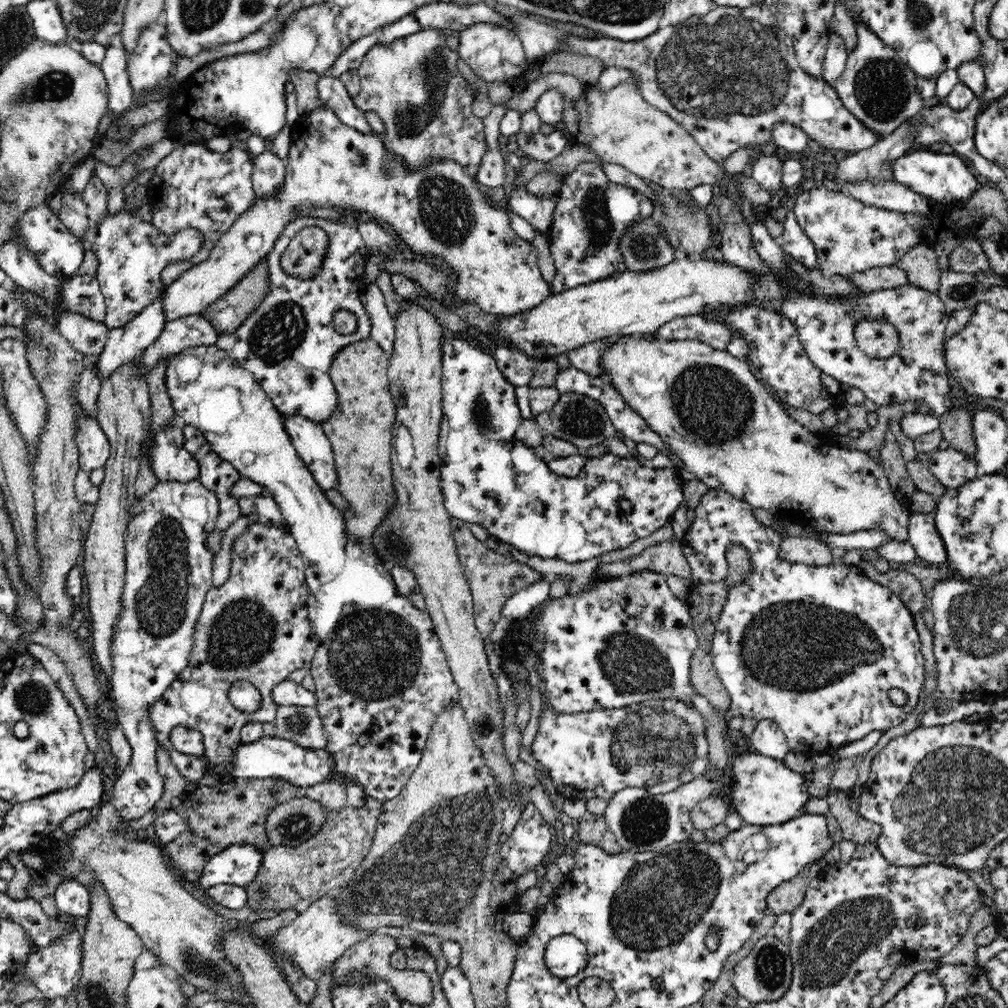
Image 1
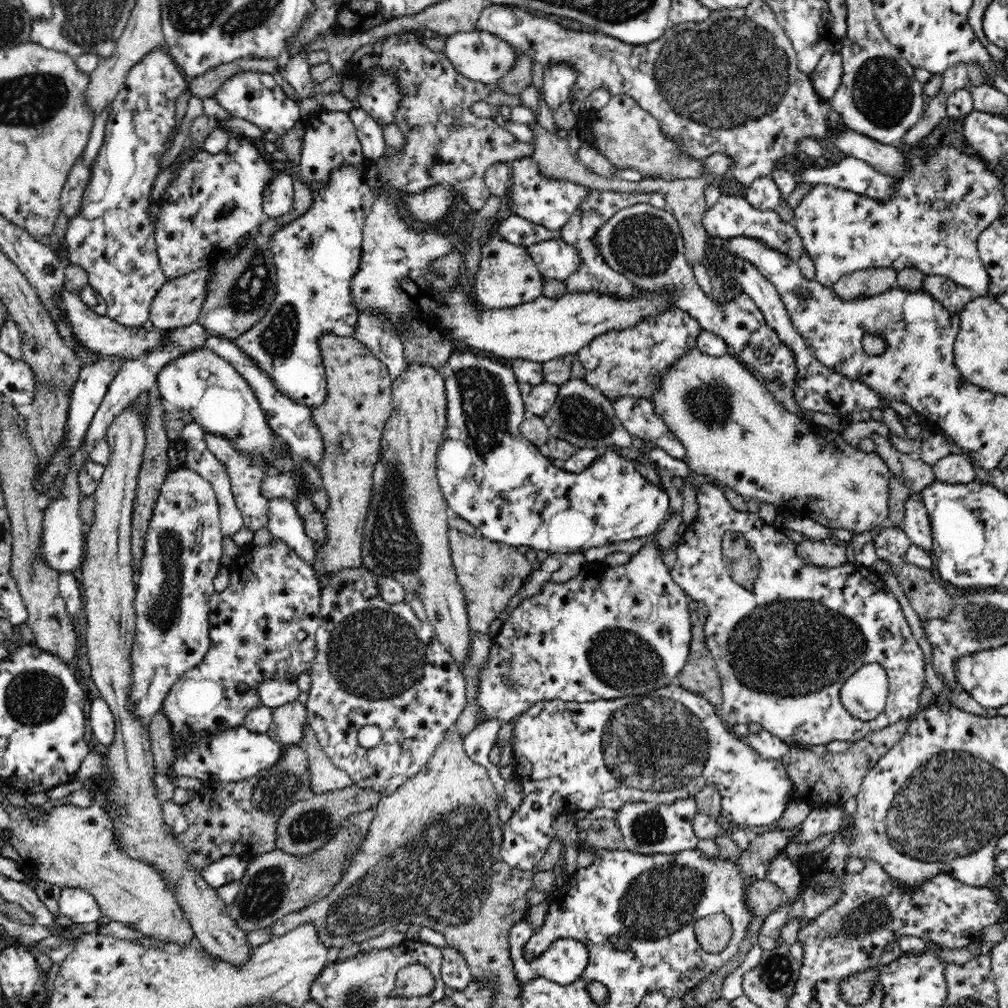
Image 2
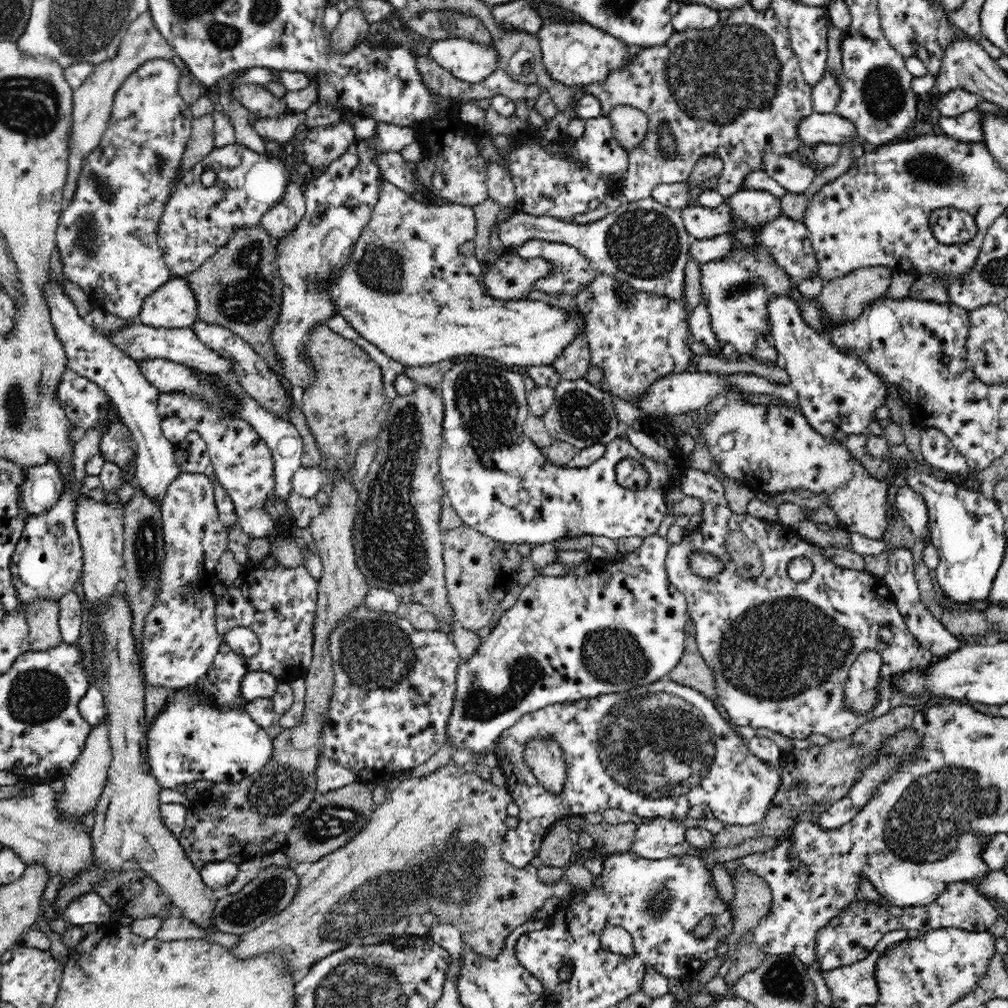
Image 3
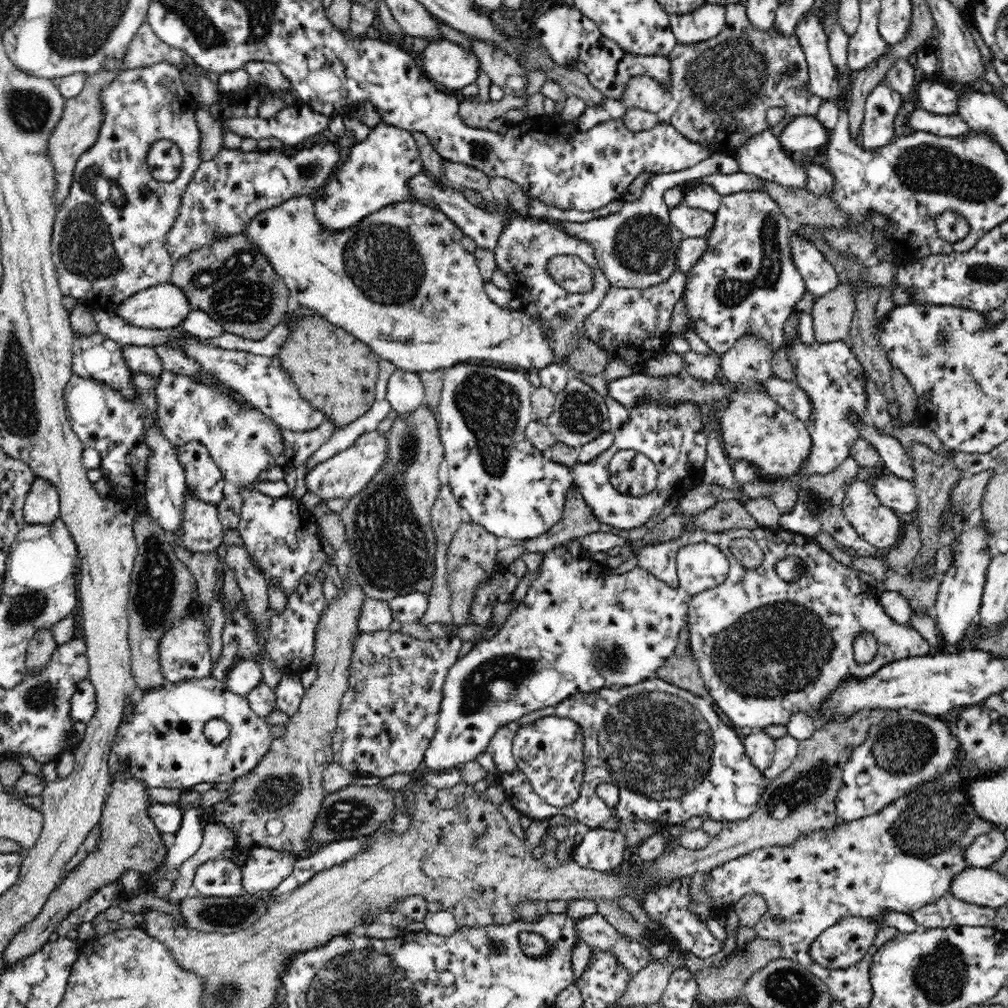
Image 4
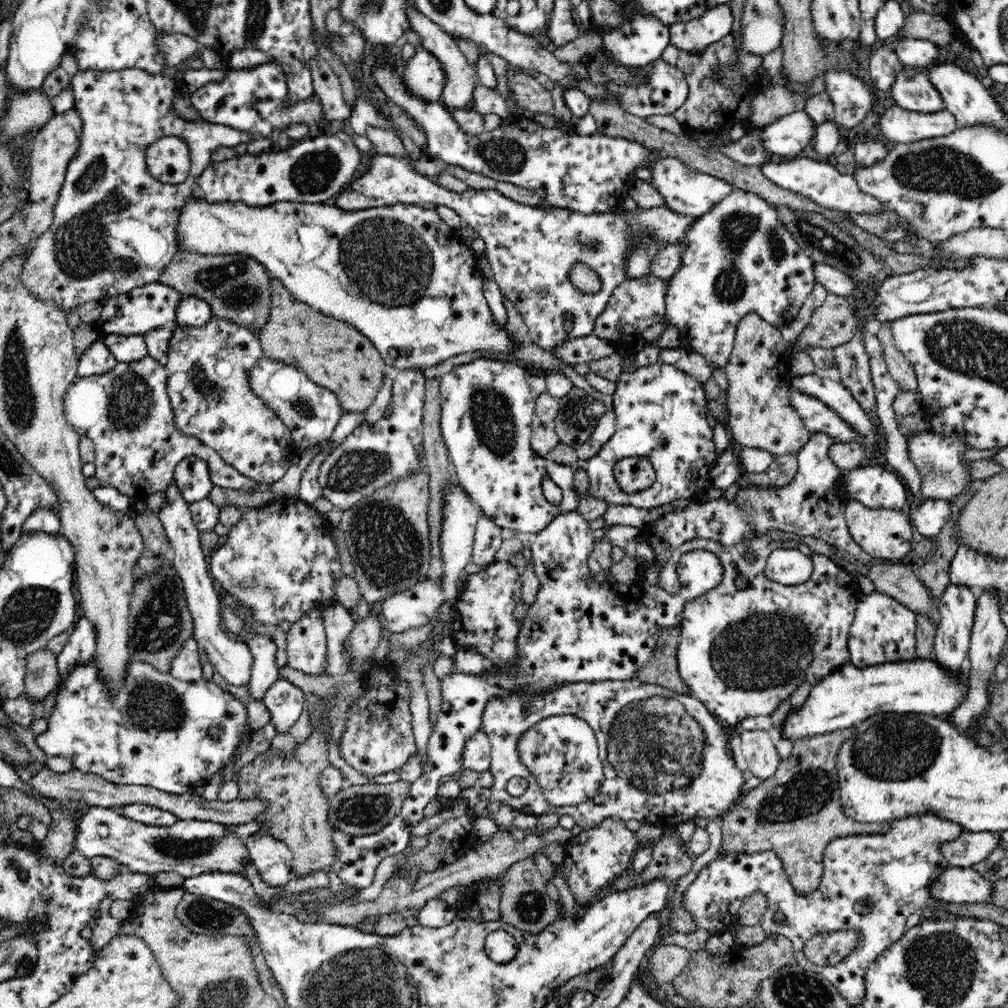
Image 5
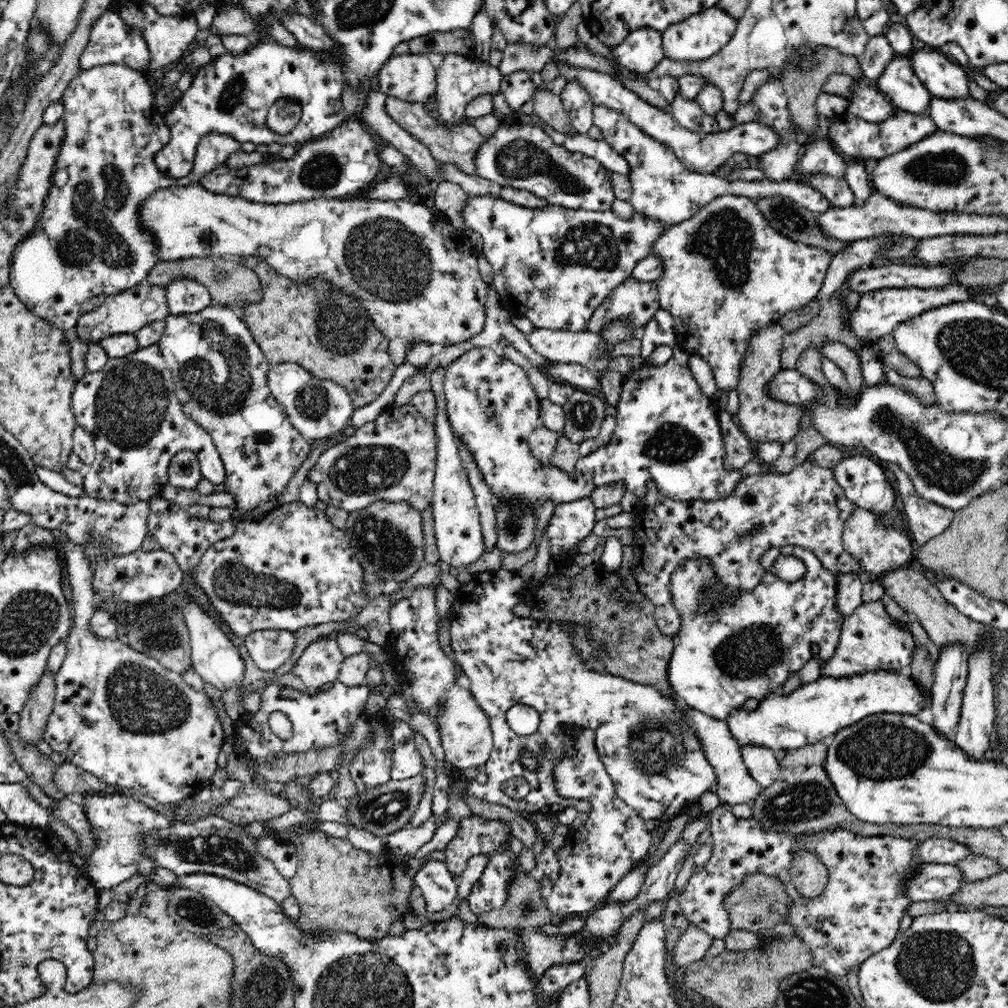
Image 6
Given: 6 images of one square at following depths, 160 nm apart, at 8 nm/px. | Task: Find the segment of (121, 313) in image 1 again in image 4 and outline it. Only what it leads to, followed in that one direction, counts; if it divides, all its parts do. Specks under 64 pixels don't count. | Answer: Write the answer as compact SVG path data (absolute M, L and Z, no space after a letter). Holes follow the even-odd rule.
M158 62L152 66L123 70L117 74L117 77L112 79L112 82L109 82L105 88L99 92L101 105L103 106L102 126L100 126L100 132L94 146L91 146L86 152L83 152L79 156L73 172L73 181L68 196L64 199L64 202L62 202L62 206L57 209L56 222L54 222L54 232L52 234L52 261L56 267L59 288L62 295L74 297L90 310L102 310L106 312L115 310L124 300L138 294L138 292L142 290L148 290L148 288L152 288L152 286L170 283L175 263L172 261L166 249L165 238L179 216L182 194L184 194L186 186L190 184L194 173L198 170L200 163L203 161L200 159L200 129L195 119L195 111L200 108L200 106L194 101L194 98L186 90L186 87L184 87L181 71L181 66L169 62ZM162 139L176 143L176 145L180 147L180 153L182 153L180 175L178 175L176 180L172 180L172 182L160 182L156 180L151 175L148 169L149 166L147 165L149 149L154 142Z

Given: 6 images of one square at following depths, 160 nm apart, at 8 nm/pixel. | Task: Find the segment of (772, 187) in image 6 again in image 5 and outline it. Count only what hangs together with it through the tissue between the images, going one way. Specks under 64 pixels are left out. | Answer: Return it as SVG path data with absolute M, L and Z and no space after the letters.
M658 157L647 168L652 178L649 183L660 196L664 197L665 206L675 210L676 213L690 217L700 217L724 197L727 197L735 188L726 180L697 172L690 172L681 159L672 157Z

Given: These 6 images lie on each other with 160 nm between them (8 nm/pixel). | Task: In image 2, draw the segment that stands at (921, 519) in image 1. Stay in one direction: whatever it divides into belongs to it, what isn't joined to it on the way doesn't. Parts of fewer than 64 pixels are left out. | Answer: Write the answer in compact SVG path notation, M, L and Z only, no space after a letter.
M912 493L908 496L904 516L901 529L908 535L911 544L916 544L922 550L932 554L933 538L930 517L920 494Z

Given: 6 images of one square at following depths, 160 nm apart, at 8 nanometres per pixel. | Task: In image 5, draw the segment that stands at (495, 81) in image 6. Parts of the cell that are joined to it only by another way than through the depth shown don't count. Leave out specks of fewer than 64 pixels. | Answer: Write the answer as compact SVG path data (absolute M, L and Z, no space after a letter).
M412 5L408 6L409 22L412 31L416 31L420 35L420 41L422 41L421 48L430 51L436 58L439 59L440 64L443 66L444 74L447 74L447 84L443 86L443 93L441 94L441 103L448 109L454 108L466 108L468 102L472 100L472 90L476 84L481 84L479 74L477 73L477 67L474 67L472 63L468 63L466 55L462 54L459 49L455 37L452 34L448 34L445 30L442 30L436 25L430 18Z

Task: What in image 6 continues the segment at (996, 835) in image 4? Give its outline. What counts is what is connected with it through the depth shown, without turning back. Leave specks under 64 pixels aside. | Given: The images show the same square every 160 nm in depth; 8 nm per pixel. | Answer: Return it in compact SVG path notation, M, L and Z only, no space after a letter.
M927 839L915 850L917 859L922 863L954 865L958 860L971 854L969 848L956 841L947 839Z

